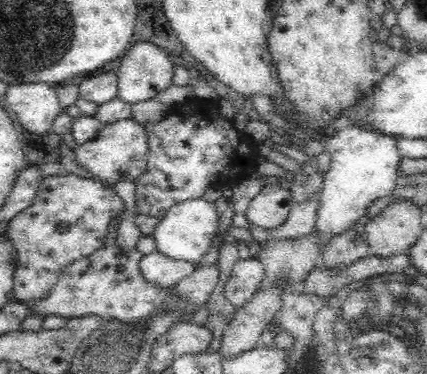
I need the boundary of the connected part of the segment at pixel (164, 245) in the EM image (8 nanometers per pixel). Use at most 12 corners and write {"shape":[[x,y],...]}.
{"shape":[[203,197],[173,205],[153,234],[156,251],[199,262],[219,227]]}

